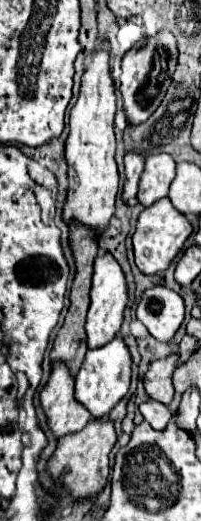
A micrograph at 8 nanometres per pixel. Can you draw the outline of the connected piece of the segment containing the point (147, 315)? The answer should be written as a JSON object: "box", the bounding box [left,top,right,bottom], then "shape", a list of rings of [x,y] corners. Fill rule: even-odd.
{"box":[136,286,184,342],"shape":[[[166,286],[148,288],[136,308],[136,318],[156,340],[170,342],[184,320],[184,300]]]}

